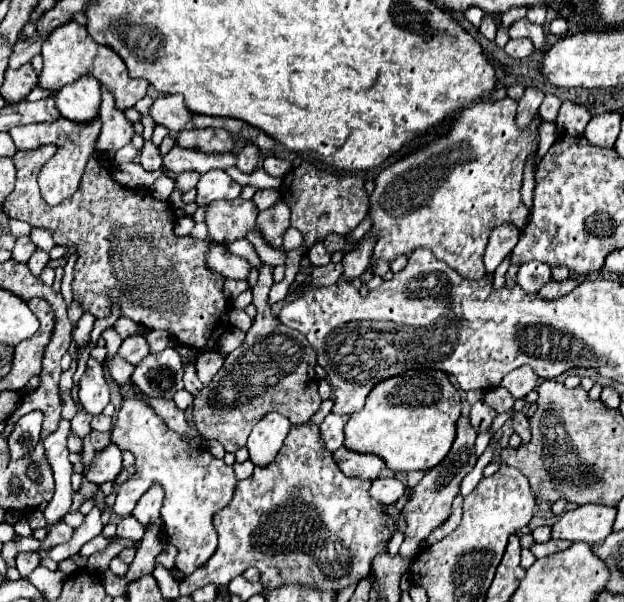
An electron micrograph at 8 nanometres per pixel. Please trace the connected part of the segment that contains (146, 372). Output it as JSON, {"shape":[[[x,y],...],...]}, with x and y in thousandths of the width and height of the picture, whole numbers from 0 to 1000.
{"shape":[[[272,575],[253,588],[234,591],[234,598],[218,608],[212,631],[231,654],[244,661],[276,661],[295,645],[292,621],[295,608],[288,585]]]}

